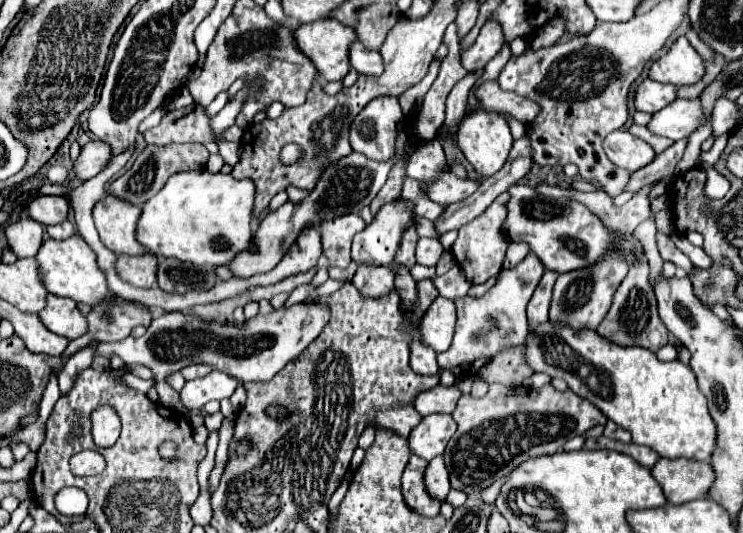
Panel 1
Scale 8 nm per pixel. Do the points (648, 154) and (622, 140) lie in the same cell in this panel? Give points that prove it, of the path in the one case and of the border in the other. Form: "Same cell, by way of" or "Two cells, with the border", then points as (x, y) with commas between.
Same cell, by way of (635, 148)

